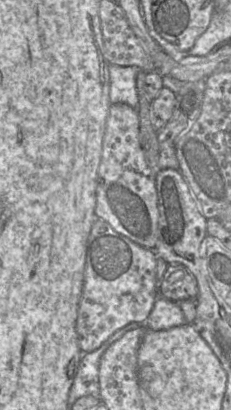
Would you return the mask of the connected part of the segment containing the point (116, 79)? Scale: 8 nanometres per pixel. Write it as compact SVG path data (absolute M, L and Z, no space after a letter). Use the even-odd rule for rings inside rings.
M109 65L110 102L111 105L125 103L138 109L139 95L137 90L138 67Z

